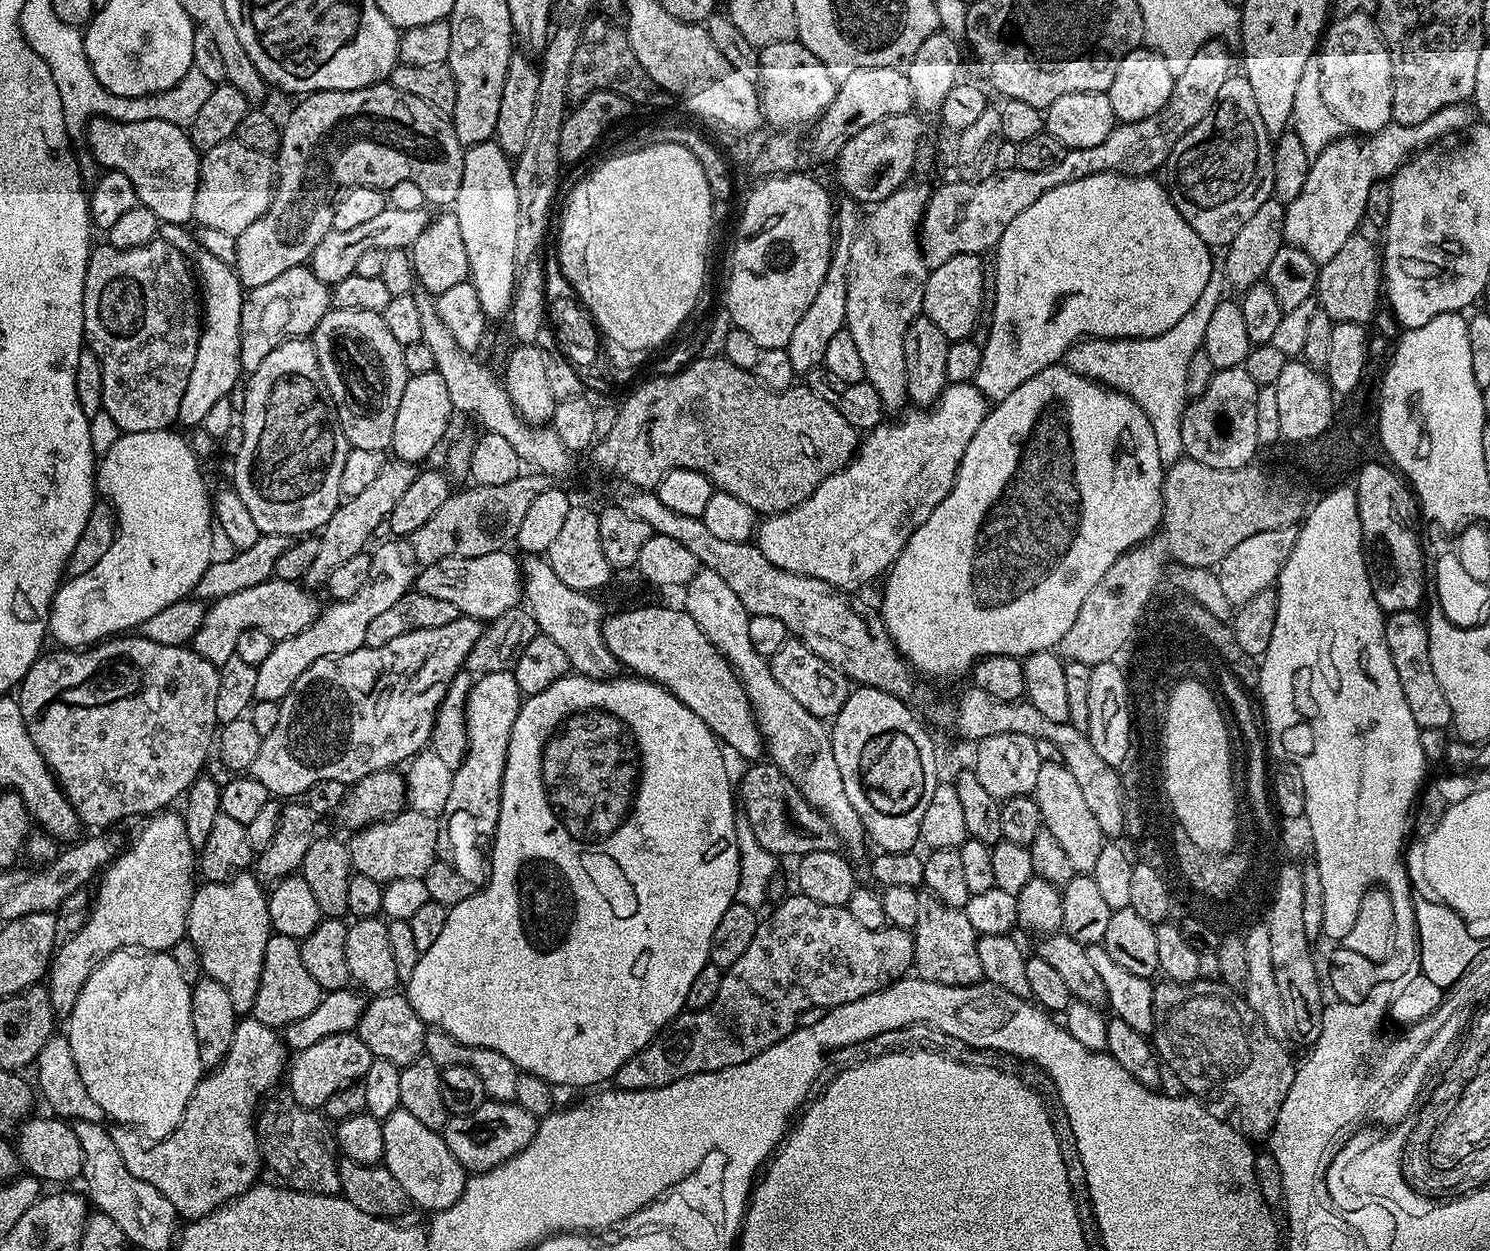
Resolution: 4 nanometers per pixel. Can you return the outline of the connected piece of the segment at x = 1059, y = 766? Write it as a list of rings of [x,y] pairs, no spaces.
[[[1044,762],[1036,771],[1034,799],[1040,808],[1040,818],[1045,829],[1058,838],[1063,851],[1070,858],[1070,864],[1080,874],[1090,874],[1098,853],[1106,843],[1106,836],[1100,829],[1101,817],[1085,801],[1074,774],[1062,762]]]

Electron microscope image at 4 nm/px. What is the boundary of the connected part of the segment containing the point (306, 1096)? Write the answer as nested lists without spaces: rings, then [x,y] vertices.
[[[352,1032],[334,1034],[330,1038],[322,1038],[322,1042],[314,1042],[307,1050],[295,1053],[291,1057],[290,1067],[286,1072],[287,1091],[302,1107],[315,1110],[323,1109],[325,1102],[332,1094],[344,1087],[363,1081],[370,1070],[373,1060],[372,1051]]]

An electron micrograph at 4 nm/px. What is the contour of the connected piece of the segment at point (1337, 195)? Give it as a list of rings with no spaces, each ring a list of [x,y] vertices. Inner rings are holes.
[[[1463,103],[1438,110],[1438,114],[1426,118],[1426,122],[1418,122],[1418,126],[1402,126],[1393,122],[1367,138],[1344,134],[1333,140],[1311,157],[1302,194],[1298,194],[1298,198],[1291,200],[1285,207],[1285,241],[1306,250],[1317,266],[1330,262],[1330,258],[1334,258],[1334,254],[1346,246],[1349,238],[1357,235],[1359,228],[1356,227],[1364,220],[1366,198],[1372,184],[1391,178],[1420,149],[1471,128],[1473,123],[1473,109]]]

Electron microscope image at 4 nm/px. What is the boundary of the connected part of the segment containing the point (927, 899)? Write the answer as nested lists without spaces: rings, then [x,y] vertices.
[[[921,894],[918,922],[911,934],[914,942],[912,963],[919,979],[955,988],[966,988],[984,980],[982,958],[978,958],[978,935],[963,910],[946,906],[937,896]]]

